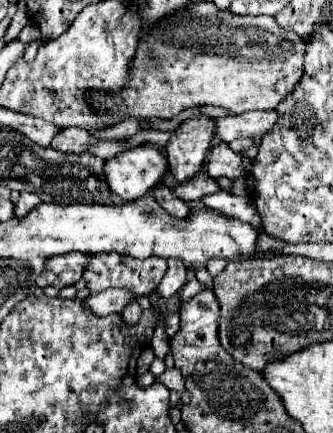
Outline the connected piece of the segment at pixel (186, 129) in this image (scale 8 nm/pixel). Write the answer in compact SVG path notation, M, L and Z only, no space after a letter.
M199 113L199 117L185 119L171 133L165 151L171 163L171 175L177 181L187 181L201 171L207 151L215 139L215 129L215 119Z

